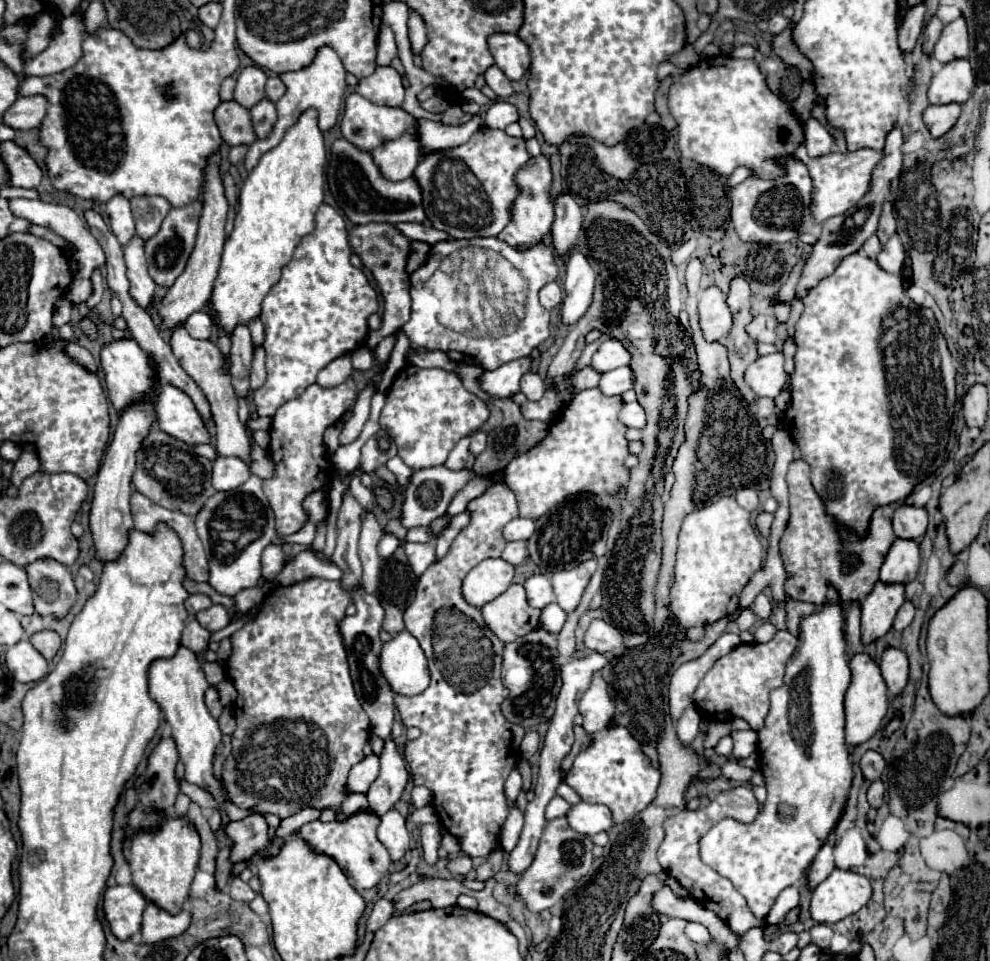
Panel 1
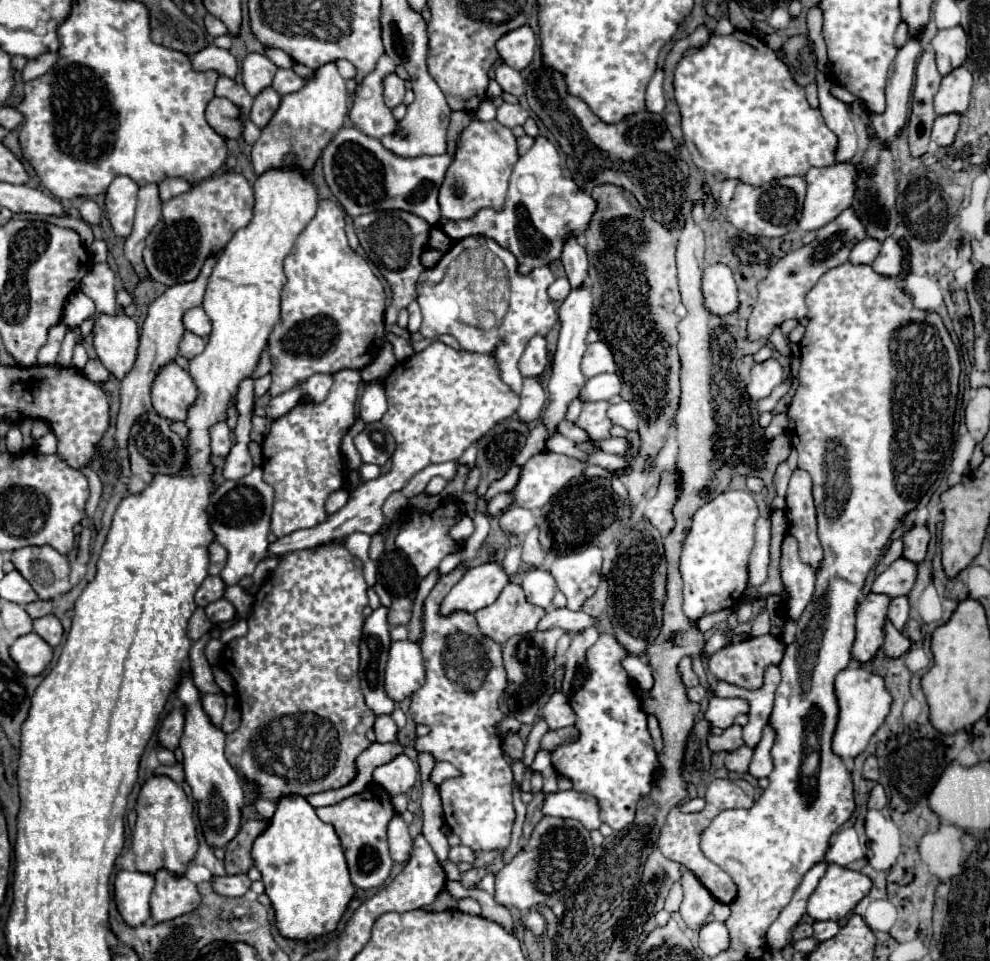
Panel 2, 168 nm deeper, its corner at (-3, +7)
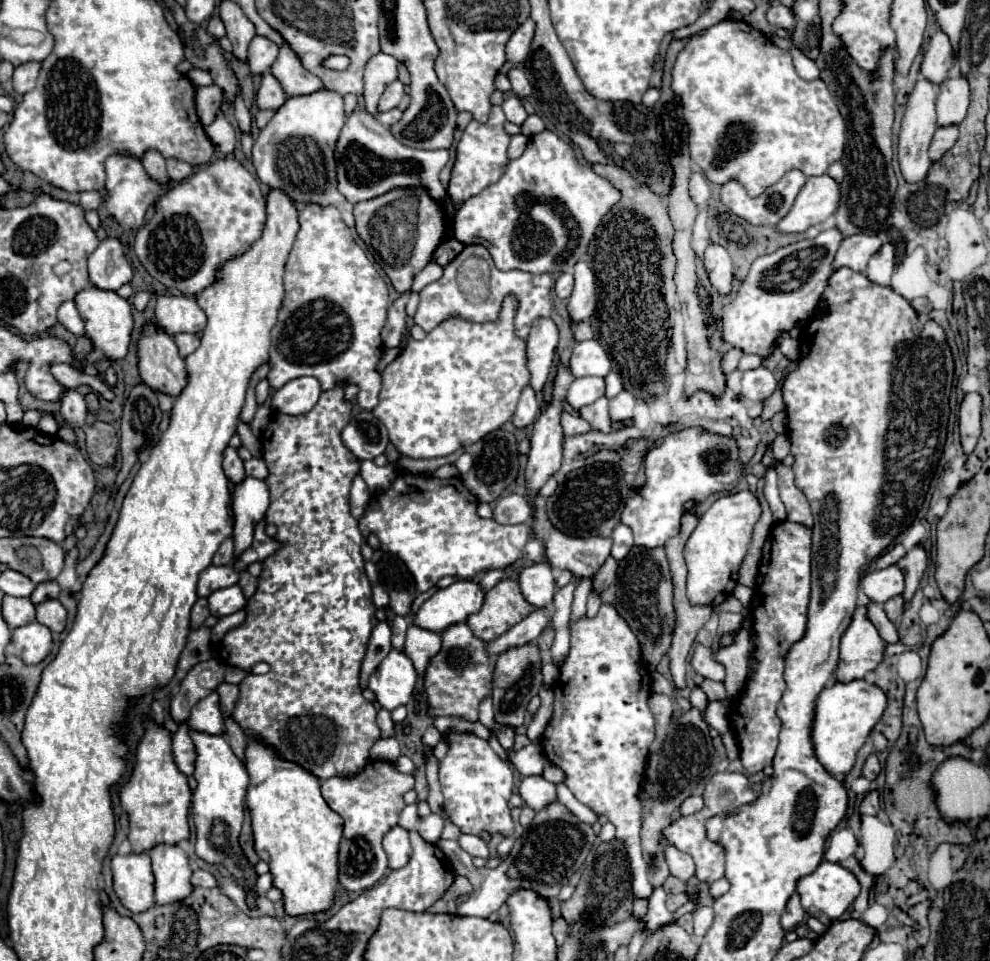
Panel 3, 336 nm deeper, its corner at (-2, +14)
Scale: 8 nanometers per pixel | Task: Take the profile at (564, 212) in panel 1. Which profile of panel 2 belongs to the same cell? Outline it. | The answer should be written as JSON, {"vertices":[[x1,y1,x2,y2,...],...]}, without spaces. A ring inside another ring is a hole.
{"vertices":[[569,238,565,248,563,248,563,258,561,258,567,278,573,288,581,288,581,284,587,282,589,278,589,264,587,264,587,254,585,248,579,244,577,238]]}

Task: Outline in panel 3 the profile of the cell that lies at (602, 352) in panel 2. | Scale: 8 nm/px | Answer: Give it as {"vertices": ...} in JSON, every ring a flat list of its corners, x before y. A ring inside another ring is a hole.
{"vertices":[[596,339,582,341,576,343,572,351,570,369,574,377,586,377,586,375,606,377,610,373,610,357]]}

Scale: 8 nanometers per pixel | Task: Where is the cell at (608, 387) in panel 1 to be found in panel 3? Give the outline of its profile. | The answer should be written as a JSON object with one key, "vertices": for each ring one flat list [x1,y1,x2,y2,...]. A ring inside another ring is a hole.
{"vertices":[[580,377,568,389,568,403,574,409,580,409,600,399,604,395,604,389,606,389,604,377]]}

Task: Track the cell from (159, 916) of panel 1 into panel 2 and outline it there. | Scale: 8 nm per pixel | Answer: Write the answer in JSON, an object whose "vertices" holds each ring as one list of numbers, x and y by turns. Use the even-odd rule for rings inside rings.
{"vertices":[[165,868,155,872,155,888,151,894,153,922,165,922,191,912,199,906,201,896,197,886,185,876,177,876]]}

